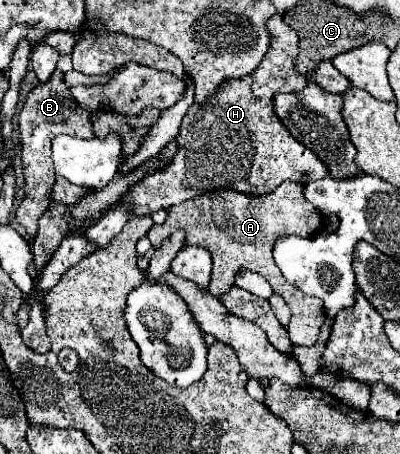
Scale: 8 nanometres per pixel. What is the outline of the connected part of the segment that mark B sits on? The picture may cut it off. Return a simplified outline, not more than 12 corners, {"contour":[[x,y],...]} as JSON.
{"contour":[[62,71],[20,111],[24,199],[16,221],[34,239],[56,181],[50,141],[92,139],[90,115]]}

